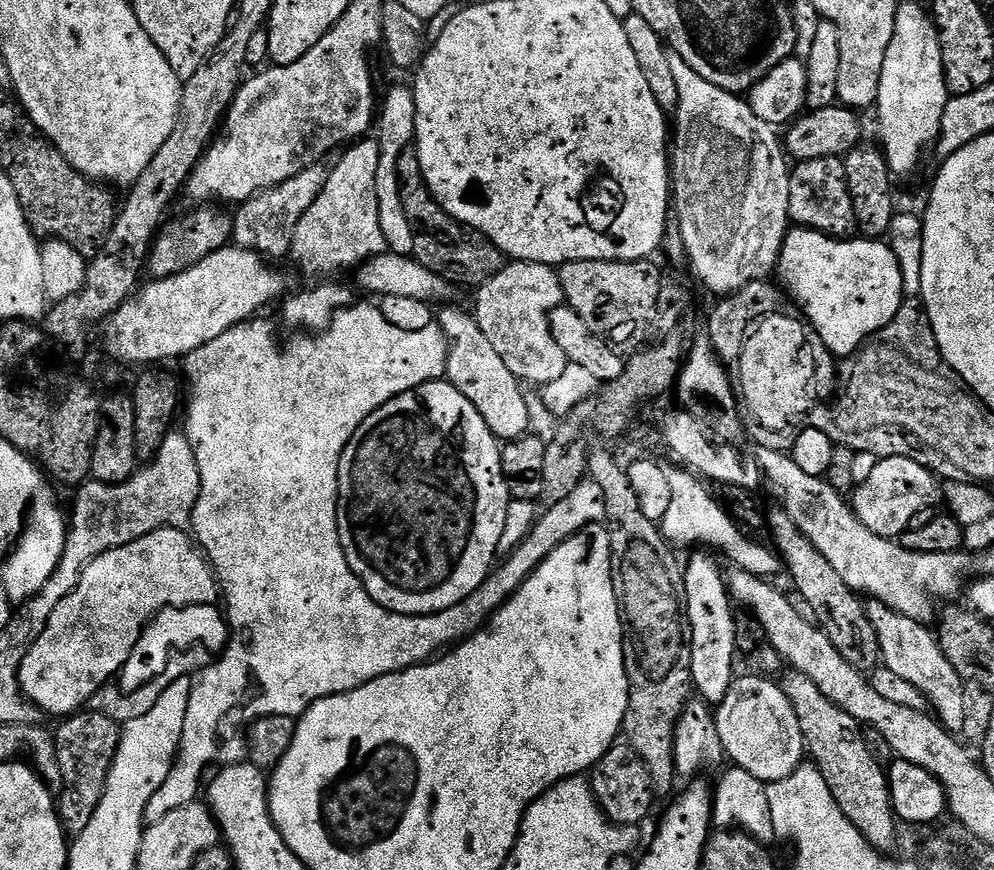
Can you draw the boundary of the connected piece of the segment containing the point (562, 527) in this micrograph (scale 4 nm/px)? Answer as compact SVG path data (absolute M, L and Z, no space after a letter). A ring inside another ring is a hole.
M590 478L582 480L568 498L564 498L564 500L561 500L553 507L545 509L540 514L542 515L540 520L533 528L532 522L536 518L536 512L538 513L537 505L530 500L512 500L509 503L508 513L506 514L506 526L502 526L500 552L506 554L515 544L521 543L520 548L522 551L540 552L539 557L544 559L558 545L561 545L562 542L568 540L575 533L580 532L592 524L603 523L605 521L605 508L606 502L603 501L603 491ZM528 531L530 532L524 539L524 535Z

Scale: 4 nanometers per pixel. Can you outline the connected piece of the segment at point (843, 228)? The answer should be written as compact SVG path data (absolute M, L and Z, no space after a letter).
M841 157L814 158L813 160L799 161L790 172L790 206L788 207L788 219L793 225L810 228L814 232L820 232L824 236L833 238L848 238L857 231L856 215L854 214L854 202L850 202L850 190L844 179L846 170Z

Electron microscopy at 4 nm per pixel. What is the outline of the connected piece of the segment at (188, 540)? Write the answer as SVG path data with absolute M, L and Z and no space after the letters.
M159 528L118 550L94 558L76 578L74 590L54 606L54 614L30 646L20 667L20 690L41 713L67 718L83 709L88 699L111 678L119 677L146 625L164 608L200 608L215 605L218 581L193 537L182 528Z

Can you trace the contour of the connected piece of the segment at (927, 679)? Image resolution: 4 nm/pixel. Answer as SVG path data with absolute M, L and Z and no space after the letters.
M879 600L867 601L866 614L878 634L883 667L894 670L894 674L898 674L905 682L910 682L915 689L922 690L936 719L949 732L960 734L968 720L968 696L964 693L966 682L958 674L958 670L950 666L950 658L946 658L937 633L933 629L931 632L927 623L906 618L901 612L887 608Z

